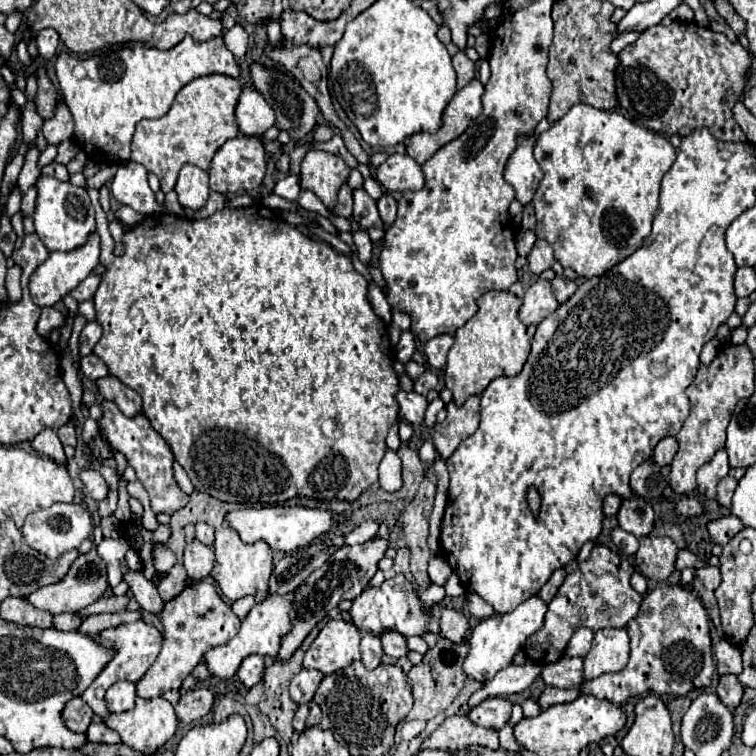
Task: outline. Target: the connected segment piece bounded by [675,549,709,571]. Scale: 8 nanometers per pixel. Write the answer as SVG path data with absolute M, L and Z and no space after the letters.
M681 549L679 551L679 555L677 555L677 563L675 563L675 567L681 571L681 569L685 569L685 567L691 567L691 569L703 569L703 567L707 567L709 563L705 561L705 559L699 559L697 555L693 555L691 551L687 551L687 549Z

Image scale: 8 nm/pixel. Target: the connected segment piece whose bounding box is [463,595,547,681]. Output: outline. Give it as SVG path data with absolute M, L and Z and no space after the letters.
M535 595L535 597L527 599L525 603L521 603L511 613L503 613L503 615L495 613L491 617L483 619L479 625L473 627L473 633L469 639L471 649L463 663L463 671L473 679L483 681L483 679L491 679L503 667L509 667L513 661L513 655L517 653L517 649L523 647L525 639L541 629L541 623L545 621L545 611L547 611L547 603Z

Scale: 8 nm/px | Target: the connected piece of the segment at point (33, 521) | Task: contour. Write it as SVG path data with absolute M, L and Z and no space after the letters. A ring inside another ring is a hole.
M55 503L49 509L41 509L41 511L27 515L21 533L23 533L25 541L29 543L29 547L47 555L49 559L55 559L55 557L61 557L63 553L79 547L81 541L93 533L93 529L95 529L95 525L93 525L93 519L91 519L91 513L87 507L83 507L79 503Z

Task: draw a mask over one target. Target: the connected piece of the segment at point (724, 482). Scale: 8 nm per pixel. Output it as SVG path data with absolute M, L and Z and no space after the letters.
M733 477L721 479L719 485L717 485L717 501L719 501L721 505L729 507L729 505L731 505L731 497L733 497L735 487L737 487L737 481L735 481Z

